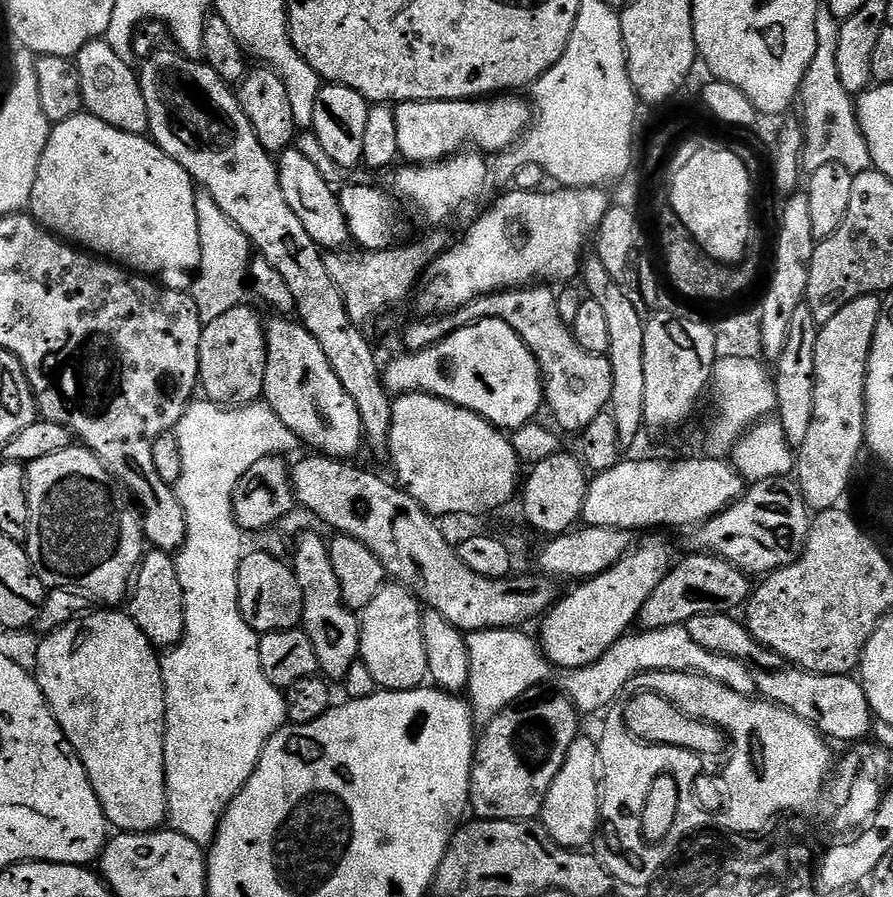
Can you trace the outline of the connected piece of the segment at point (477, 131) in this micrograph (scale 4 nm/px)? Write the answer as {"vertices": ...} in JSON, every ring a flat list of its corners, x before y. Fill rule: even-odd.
{"vertices":[[496,94,491,98,475,100,406,100,395,105,396,126,398,128,398,150,409,164,435,164,456,155,465,146,471,146,481,153,503,154,520,139,532,123,534,111,527,99,519,100,516,94]]}

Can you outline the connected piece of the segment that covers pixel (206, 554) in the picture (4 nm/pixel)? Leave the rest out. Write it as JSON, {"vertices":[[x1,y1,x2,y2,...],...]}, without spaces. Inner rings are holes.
{"vertices":[[207,398,193,399,180,413,174,431,182,454,182,470,176,479,174,494,180,500,188,529,184,545,174,556,178,582,182,582,184,591,184,637,163,653,160,662,166,694,164,773,167,823,178,834,186,834,186,838,194,838,194,842,208,846,216,836,216,828,230,802,242,786,246,786,250,774,254,774,266,742,288,720,285,693,262,674,262,662,258,658,261,633,254,631,240,612,236,575,240,561,246,555,246,533,232,514,232,491,238,478,246,474,254,462,263,456,294,451,298,438,266,402,225,406,214,404]]}

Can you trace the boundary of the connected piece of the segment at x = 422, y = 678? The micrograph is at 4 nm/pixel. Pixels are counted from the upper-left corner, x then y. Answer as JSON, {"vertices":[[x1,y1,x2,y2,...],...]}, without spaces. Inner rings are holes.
{"vertices":[[385,583,384,587,370,598,370,602,359,613,360,621,360,655,366,670,374,674,374,682,381,689,390,692,405,692,411,688,419,688,429,679,428,663,426,662,426,646,422,638,422,605,403,584]]}

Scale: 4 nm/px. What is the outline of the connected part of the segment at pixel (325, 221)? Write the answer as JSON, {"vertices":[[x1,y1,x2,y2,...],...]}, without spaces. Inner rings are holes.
{"vertices":[[296,146,285,148,278,156,278,182,282,186,282,194,286,198,286,206,290,206,290,210,294,210,294,214,298,214,298,222,302,222,302,226,306,226,306,234,310,234,310,238,314,238,314,242,320,245,321,249,343,249,347,245,344,243,349,243,350,235,346,216,340,206,340,197,337,189,332,189,328,185,328,180,320,173,319,166,306,153,299,152,298,148]]}

